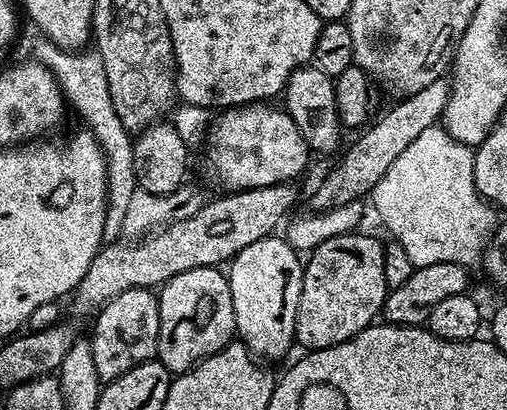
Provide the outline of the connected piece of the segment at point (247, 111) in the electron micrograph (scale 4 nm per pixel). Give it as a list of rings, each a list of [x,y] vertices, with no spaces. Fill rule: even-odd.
[[[245,105],[221,110],[206,131],[208,173],[225,192],[292,183],[304,171],[310,152],[298,125],[276,105]]]

